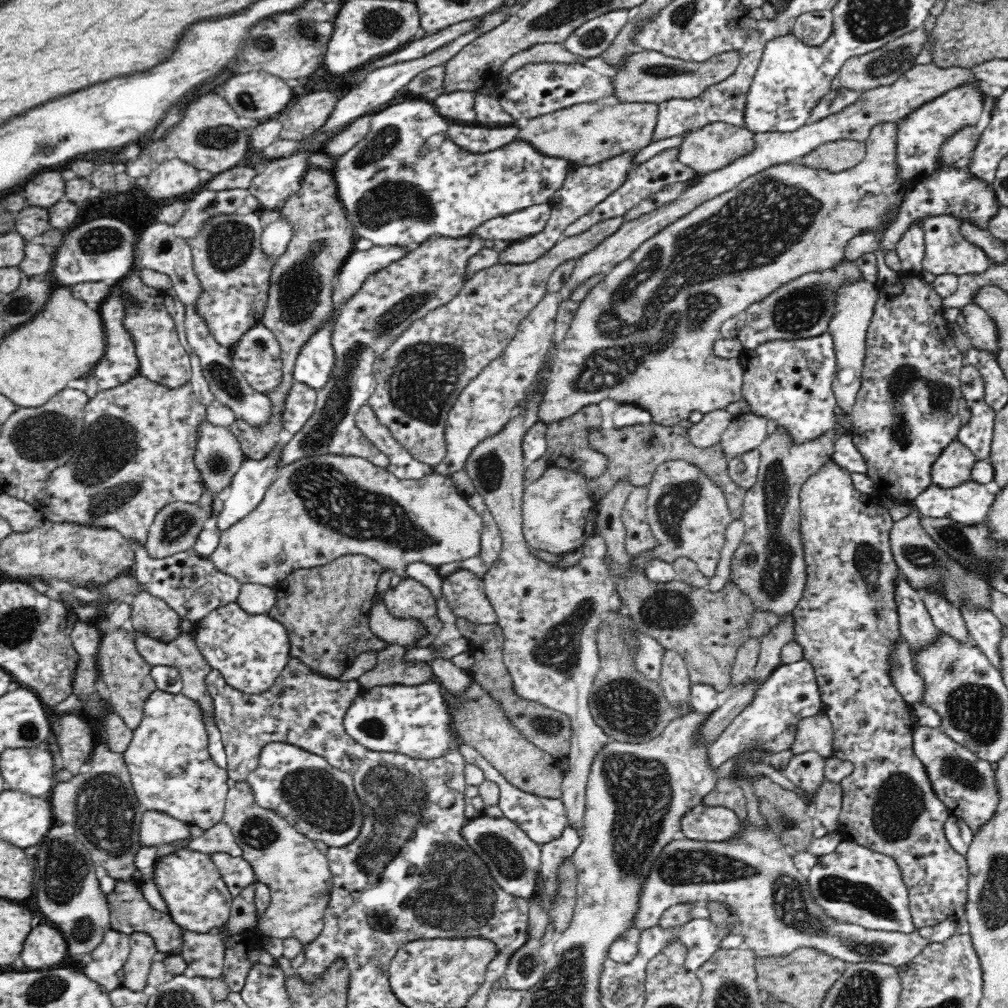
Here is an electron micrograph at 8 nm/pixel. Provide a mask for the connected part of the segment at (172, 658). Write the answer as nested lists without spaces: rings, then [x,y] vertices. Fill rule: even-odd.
[[[131,629],[131,632],[134,633],[134,639],[136,639],[136,647],[138,651],[148,663],[151,665],[161,664],[161,665],[174,665],[180,669],[180,676],[183,680],[183,687],[181,691],[188,695],[189,697],[195,698],[205,716],[209,716],[214,725],[216,724],[216,711],[214,711],[214,699],[212,695],[208,693],[205,685],[205,676],[211,671],[210,663],[208,659],[204,657],[204,653],[200,651],[194,638],[188,633],[184,632],[182,636],[179,636],[178,639],[173,640],[169,643],[161,643],[152,638],[148,638],[146,635],[142,635],[140,632]]]

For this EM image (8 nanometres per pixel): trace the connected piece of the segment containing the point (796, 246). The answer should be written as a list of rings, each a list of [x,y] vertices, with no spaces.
[[[895,122],[876,123],[870,128],[868,138],[864,142],[867,148],[864,160],[850,170],[845,169],[836,174],[825,170],[812,170],[798,162],[772,166],[768,170],[764,170],[764,172],[759,172],[750,178],[746,178],[736,188],[723,192],[716,198],[705,200],[702,204],[696,206],[692,212],[681,216],[672,224],[665,226],[652,238],[645,240],[630,257],[614,266],[609,273],[604,274],[602,280],[580,302],[564,340],[556,348],[557,352],[546,380],[546,388],[537,404],[537,419],[548,426],[552,423],[562,422],[563,419],[570,419],[571,416],[574,416],[576,412],[580,412],[584,407],[597,405],[602,400],[606,400],[606,398],[612,398],[612,400],[616,400],[621,404],[640,407],[649,413],[652,423],[670,427],[678,425],[680,420],[688,420],[692,412],[701,412],[705,415],[718,409],[724,409],[728,404],[737,402],[743,392],[743,370],[739,359],[721,358],[714,352],[715,342],[721,336],[720,326],[729,318],[737,316],[740,312],[746,310],[752,303],[768,296],[775,288],[788,282],[788,280],[792,280],[804,273],[816,272],[836,264],[837,261],[844,257],[844,248],[846,248],[846,243],[851,238],[864,232],[878,234],[878,232],[884,232],[891,225],[891,221],[897,216],[904,196],[904,191],[895,178],[895,172],[897,171],[894,154],[895,134]]]

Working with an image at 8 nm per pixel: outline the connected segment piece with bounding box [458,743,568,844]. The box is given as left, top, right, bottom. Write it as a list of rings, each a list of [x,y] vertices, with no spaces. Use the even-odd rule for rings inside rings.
[[[462,744],[458,750],[463,754],[467,763],[478,765],[484,769],[488,780],[498,783],[500,789],[500,802],[498,806],[503,812],[503,816],[515,822],[524,832],[538,844],[556,840],[567,825],[567,812],[564,803],[557,798],[534,796],[512,786],[492,765],[470,745]]]

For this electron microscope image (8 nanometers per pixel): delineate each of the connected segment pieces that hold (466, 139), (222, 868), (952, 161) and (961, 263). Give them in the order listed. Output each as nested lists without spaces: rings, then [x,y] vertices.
[[[457,124],[448,127],[452,142],[471,157],[492,152],[515,140],[518,125],[492,127],[482,124]]]
[[[214,851],[209,855],[233,897],[238,896],[244,888],[257,881],[250,861],[243,855],[234,856],[220,851]]]
[[[984,108],[983,114],[980,116],[975,126],[964,128],[963,131],[956,133],[944,143],[940,160],[946,168],[954,166],[954,168],[967,167],[971,162],[971,153],[978,144],[980,135],[991,121],[991,113]]]
[[[932,216],[924,218],[920,222],[920,227],[924,231],[925,252],[922,257],[922,269],[931,272],[935,276],[953,274],[956,276],[976,275],[986,272],[989,267],[989,260],[984,255],[984,251],[970,244],[960,233],[961,220],[948,216]]]

